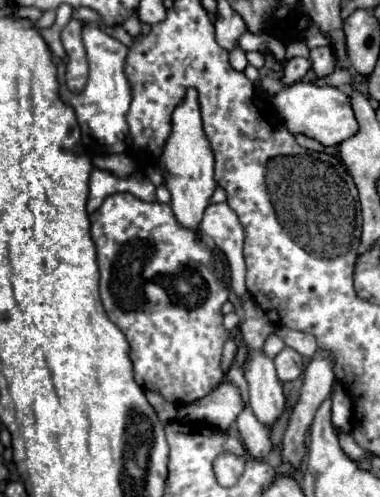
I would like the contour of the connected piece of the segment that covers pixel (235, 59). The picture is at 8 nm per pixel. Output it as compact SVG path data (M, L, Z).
M240 48L232 50L232 52L230 52L230 64L232 64L232 68L234 68L236 72L244 72L244 70L246 70L246 66L248 66L246 54L244 54Z

